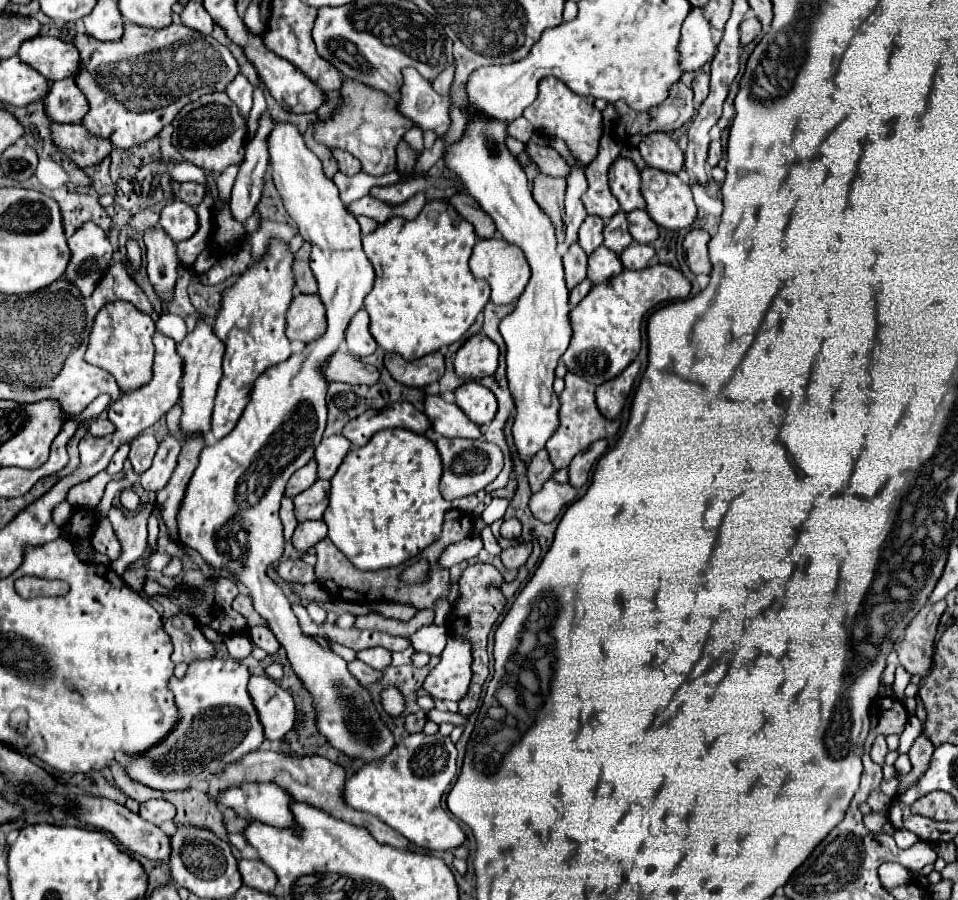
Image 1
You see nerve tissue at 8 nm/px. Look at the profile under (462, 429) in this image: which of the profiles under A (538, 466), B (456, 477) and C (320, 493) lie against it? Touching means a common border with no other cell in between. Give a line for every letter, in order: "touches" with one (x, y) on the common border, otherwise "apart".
A: apart
B: touches (460, 437)
C: apart

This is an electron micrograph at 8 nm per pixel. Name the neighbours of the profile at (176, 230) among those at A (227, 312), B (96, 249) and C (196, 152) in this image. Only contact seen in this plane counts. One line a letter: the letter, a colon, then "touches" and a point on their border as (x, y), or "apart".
A: apart
B: apart
C: apart

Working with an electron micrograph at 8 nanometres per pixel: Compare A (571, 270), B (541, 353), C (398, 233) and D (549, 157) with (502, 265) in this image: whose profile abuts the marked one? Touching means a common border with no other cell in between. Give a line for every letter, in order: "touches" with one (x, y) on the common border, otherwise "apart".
A: apart
B: touches (525, 258)
C: touches (473, 273)
D: apart

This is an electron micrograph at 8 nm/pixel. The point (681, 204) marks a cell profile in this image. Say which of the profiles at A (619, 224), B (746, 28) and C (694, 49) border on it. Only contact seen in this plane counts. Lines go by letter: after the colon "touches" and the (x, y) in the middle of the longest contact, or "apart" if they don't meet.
A: apart
B: apart
C: apart

